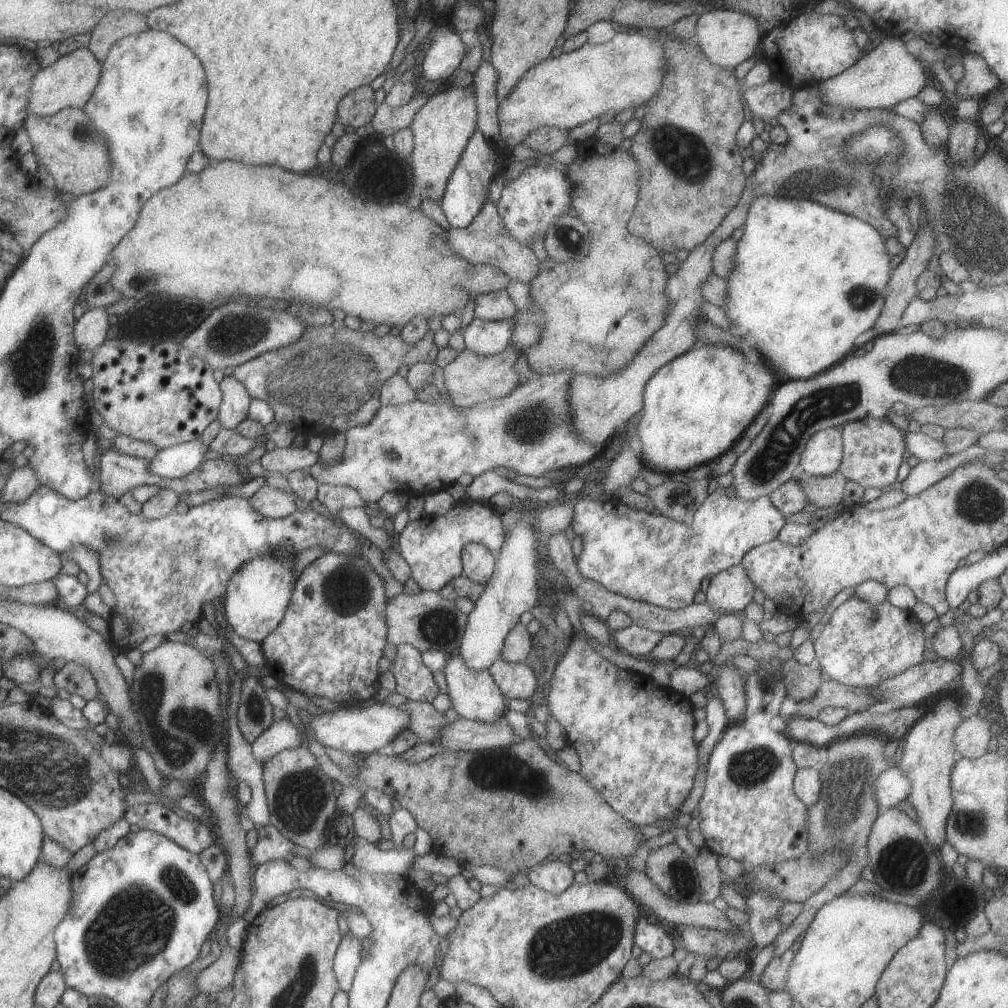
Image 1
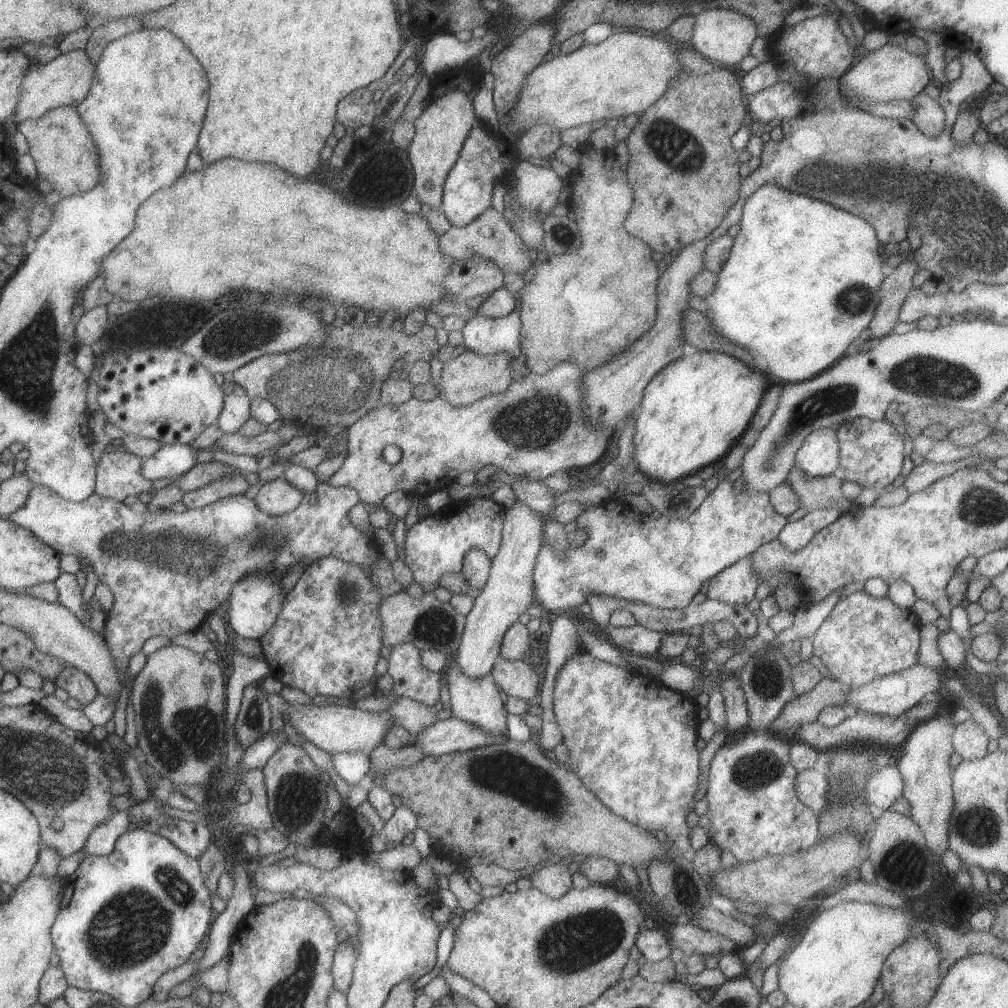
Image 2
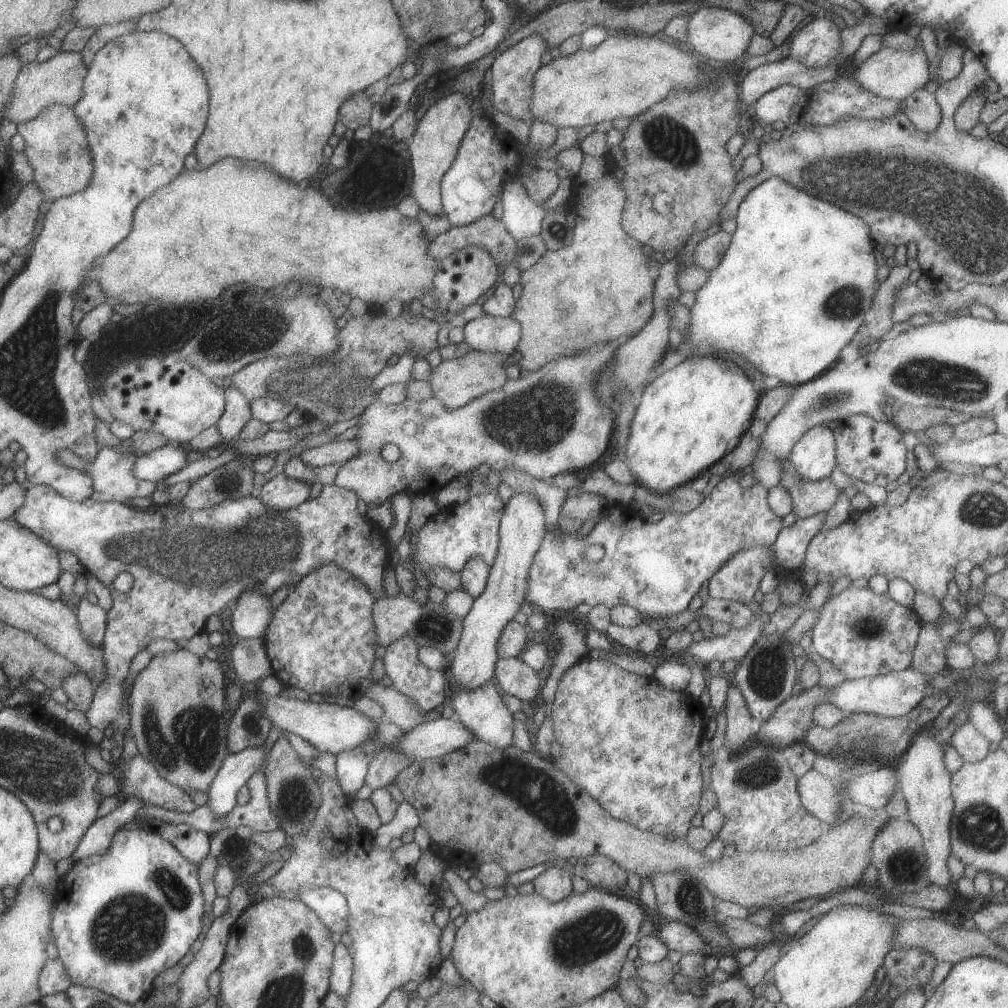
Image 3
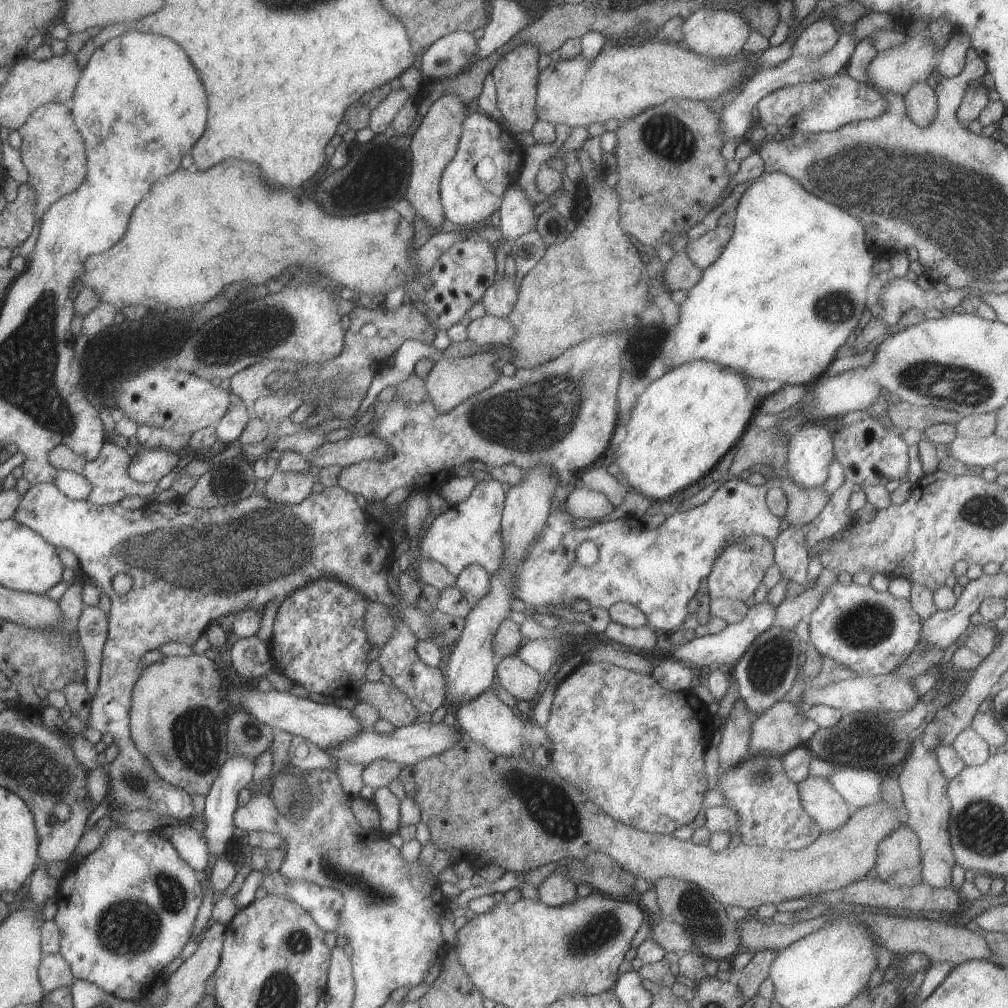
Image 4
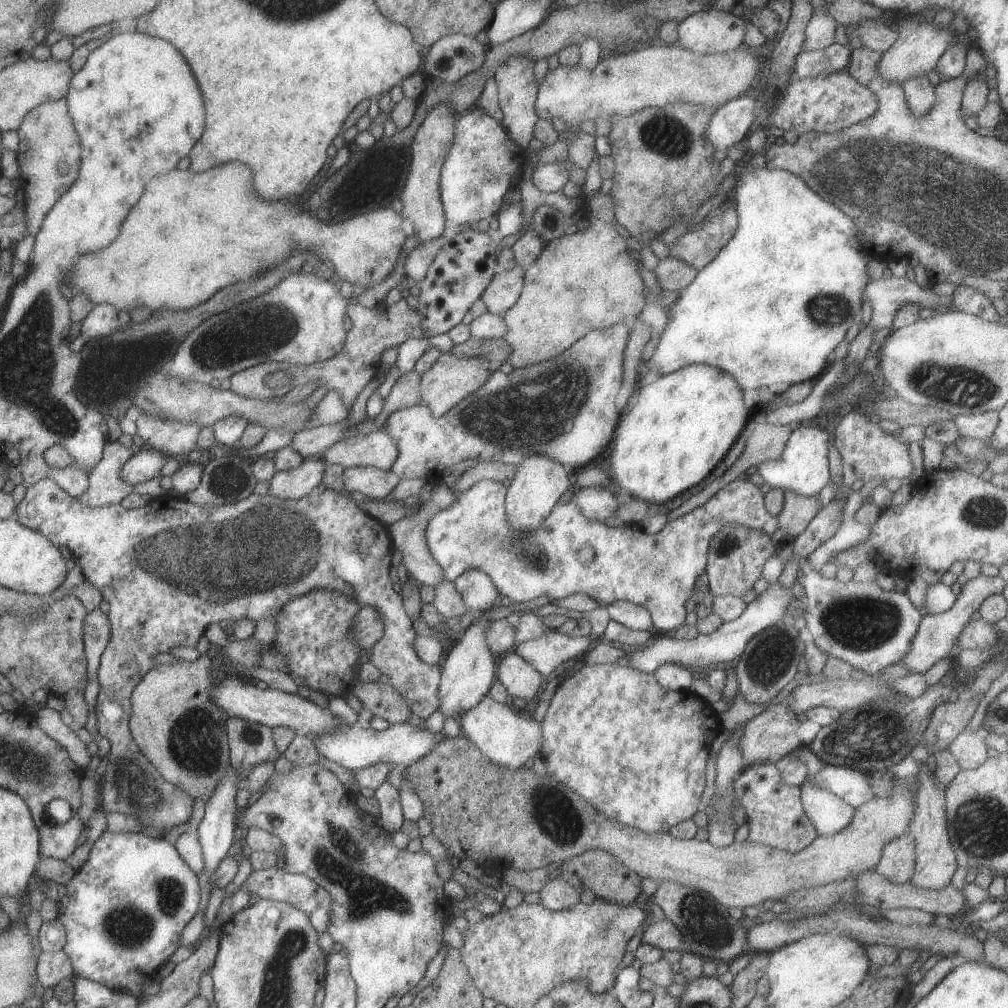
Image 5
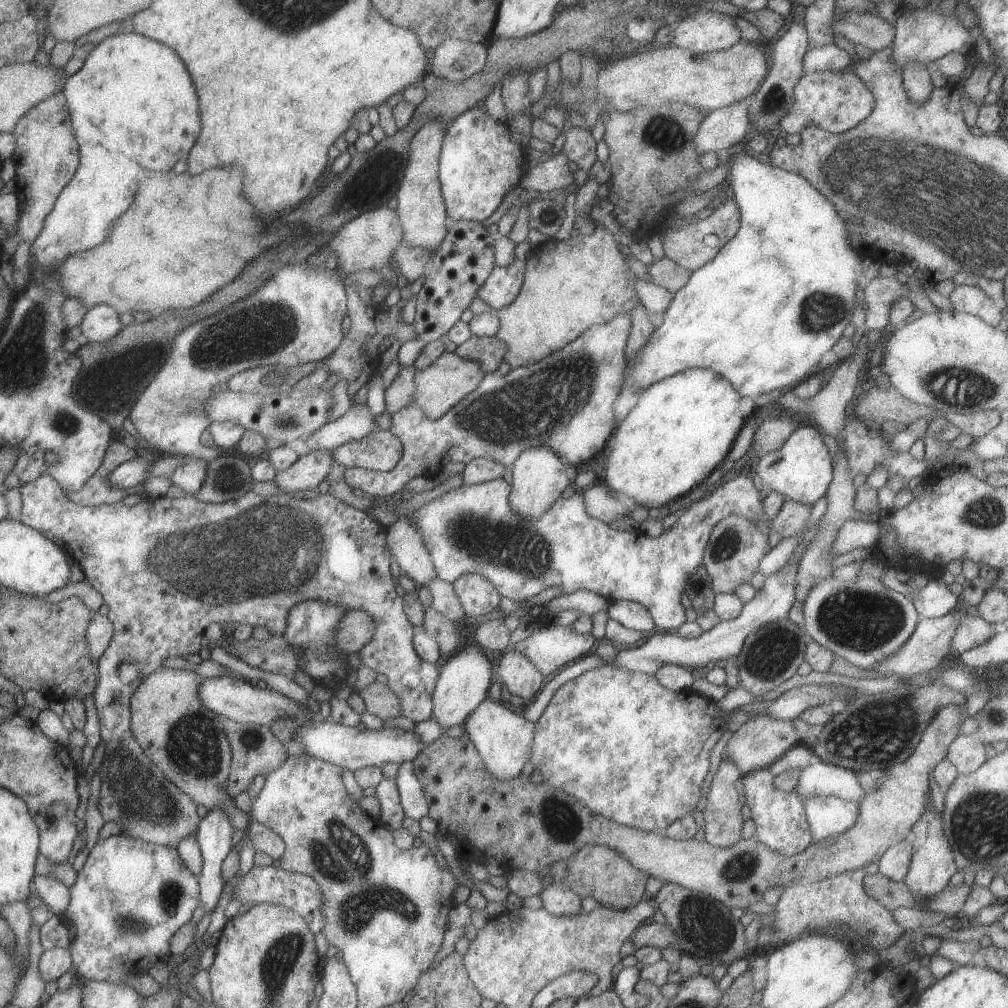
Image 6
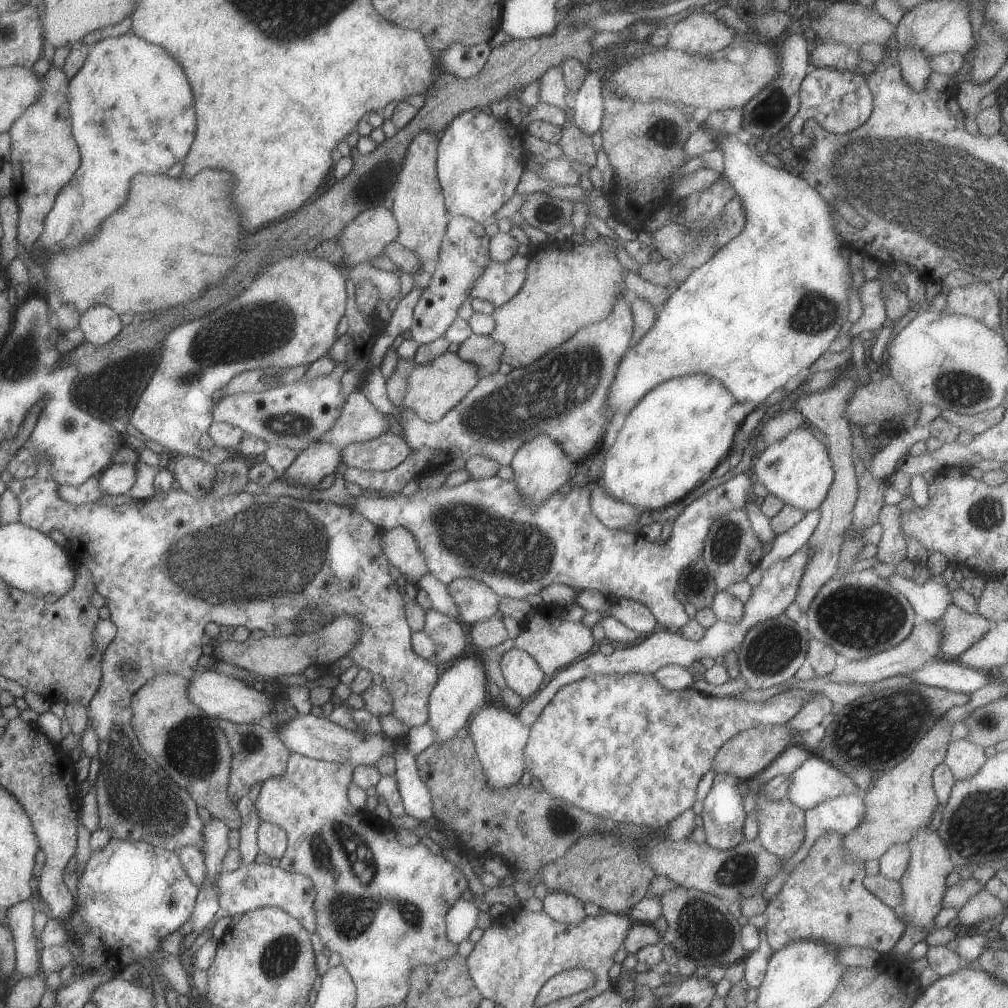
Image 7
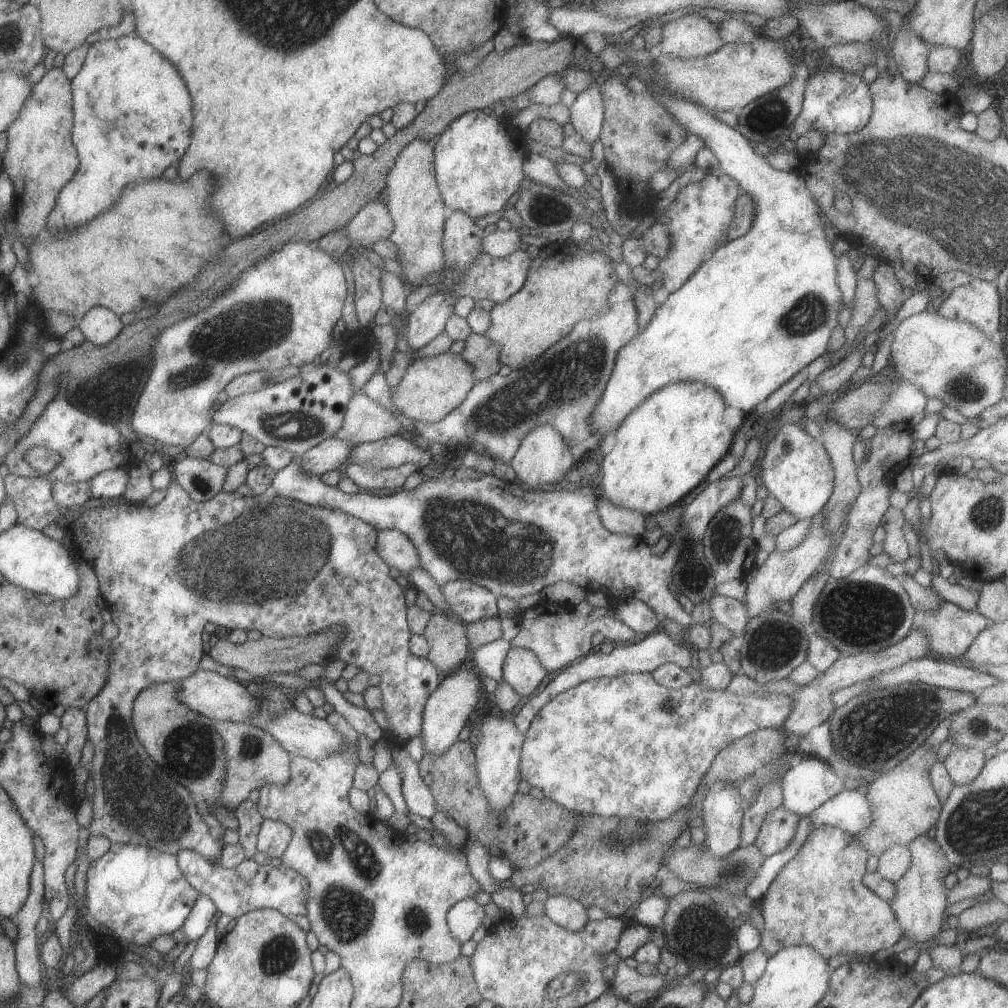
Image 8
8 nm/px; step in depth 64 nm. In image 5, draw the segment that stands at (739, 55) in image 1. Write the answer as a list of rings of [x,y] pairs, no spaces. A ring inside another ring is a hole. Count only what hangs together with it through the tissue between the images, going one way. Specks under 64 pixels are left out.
[[[709,8],[678,23],[677,44],[697,54],[730,52],[745,42],[745,21],[731,12]]]

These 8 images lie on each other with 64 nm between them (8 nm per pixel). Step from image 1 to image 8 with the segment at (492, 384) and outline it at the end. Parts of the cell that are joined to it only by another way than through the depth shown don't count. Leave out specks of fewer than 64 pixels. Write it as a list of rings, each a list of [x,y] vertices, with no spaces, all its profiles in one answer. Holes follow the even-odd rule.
[[[444,352],[439,356],[422,356],[416,358],[400,384],[391,390],[392,402],[404,418],[426,423],[436,423],[453,412],[475,386],[474,368],[462,359],[461,354]]]

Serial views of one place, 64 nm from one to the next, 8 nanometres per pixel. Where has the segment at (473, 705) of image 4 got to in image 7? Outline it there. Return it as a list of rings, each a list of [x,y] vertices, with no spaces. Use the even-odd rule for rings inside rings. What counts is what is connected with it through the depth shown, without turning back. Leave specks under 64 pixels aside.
[[[489,699],[481,707],[474,712],[474,716],[468,723],[468,728],[469,735],[475,745],[477,758],[483,768],[484,778],[486,778],[488,786],[492,786],[494,790],[510,788],[510,786],[519,783],[525,772],[524,750],[528,743],[531,726],[524,726],[520,722],[520,718],[516,714],[512,714],[498,700]]]

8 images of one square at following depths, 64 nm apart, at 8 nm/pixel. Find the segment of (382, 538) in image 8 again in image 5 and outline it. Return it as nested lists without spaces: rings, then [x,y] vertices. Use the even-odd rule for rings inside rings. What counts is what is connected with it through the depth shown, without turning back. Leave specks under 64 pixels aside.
[[[442,481],[438,485],[434,485],[429,494],[430,496],[426,498],[426,502],[421,505],[416,514],[409,514],[407,517],[398,520],[391,526],[388,526],[387,530],[392,540],[393,550],[399,551],[402,554],[402,563],[406,567],[406,570],[408,570],[409,577],[419,586],[428,585],[434,587],[438,586],[445,578],[442,568],[436,563],[431,551],[428,549],[425,538],[426,528],[428,528],[428,522],[432,520],[434,514],[454,503],[456,494],[454,490]]]

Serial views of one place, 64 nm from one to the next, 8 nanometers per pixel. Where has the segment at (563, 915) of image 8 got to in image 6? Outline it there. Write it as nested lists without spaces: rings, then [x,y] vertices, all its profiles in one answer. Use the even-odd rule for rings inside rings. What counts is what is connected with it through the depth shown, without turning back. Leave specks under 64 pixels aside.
[[[553,882],[539,896],[542,898],[543,908],[552,916],[572,916],[582,912],[580,896],[562,882]]]

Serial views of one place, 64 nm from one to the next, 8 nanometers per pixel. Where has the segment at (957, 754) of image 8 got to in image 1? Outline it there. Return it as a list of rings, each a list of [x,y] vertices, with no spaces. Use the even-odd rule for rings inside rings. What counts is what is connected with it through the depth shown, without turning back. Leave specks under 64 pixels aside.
[[[983,712],[964,719],[954,734],[958,755],[970,759],[984,756],[988,753],[988,743],[994,735],[993,727]]]

